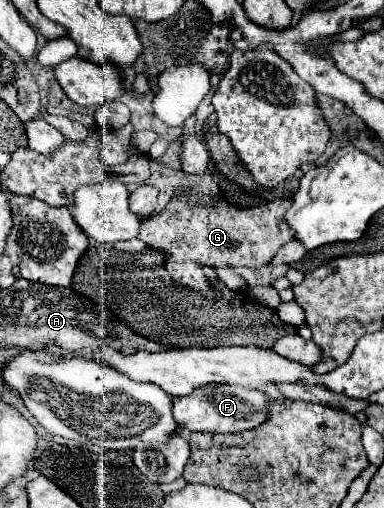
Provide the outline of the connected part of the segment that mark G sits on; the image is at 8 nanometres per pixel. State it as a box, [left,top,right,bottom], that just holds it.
[138,191,294,297]

